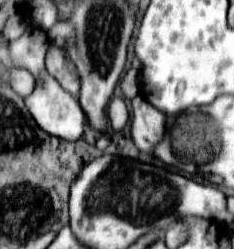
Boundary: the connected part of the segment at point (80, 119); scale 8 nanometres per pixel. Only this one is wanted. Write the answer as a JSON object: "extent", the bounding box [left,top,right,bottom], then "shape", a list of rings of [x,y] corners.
{"extent":[24,70,86,142],"shape":[[[46,70],[36,80],[32,94],[24,98],[24,104],[44,132],[72,142],[82,136],[86,116],[76,96],[68,94]]]}

